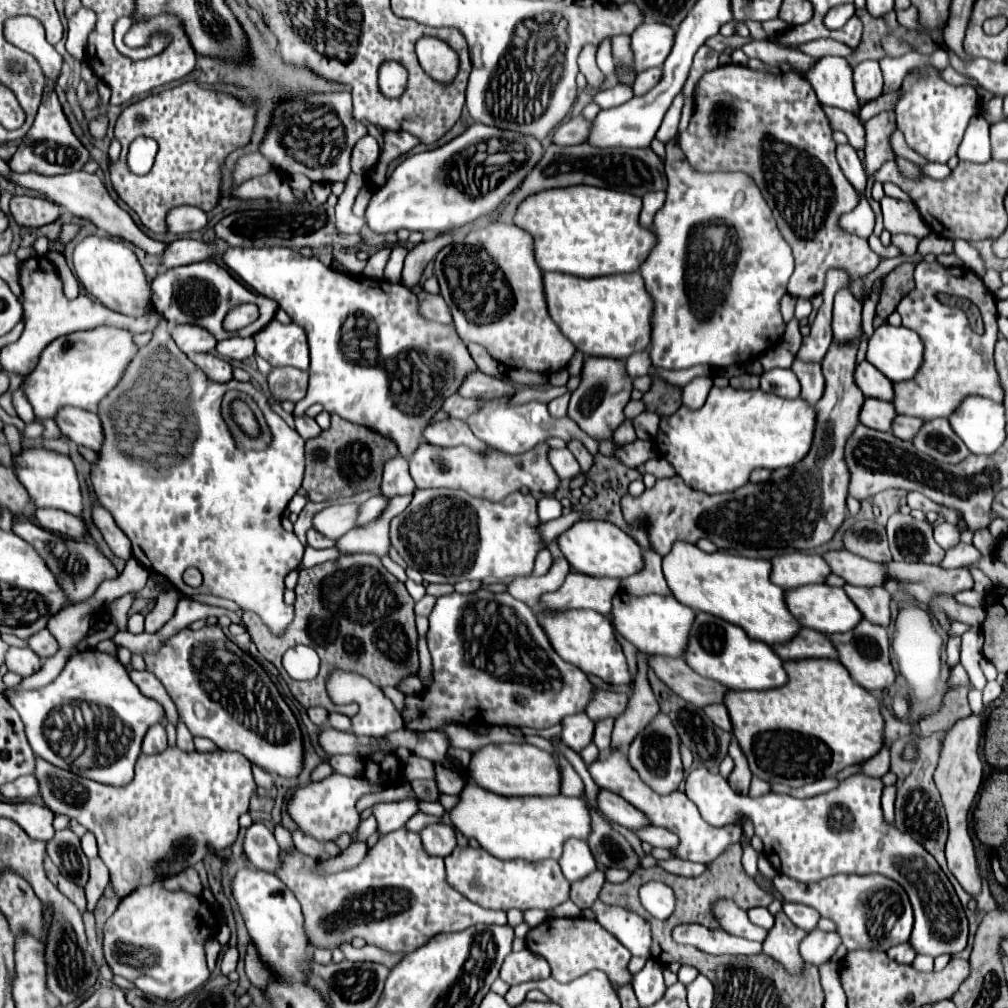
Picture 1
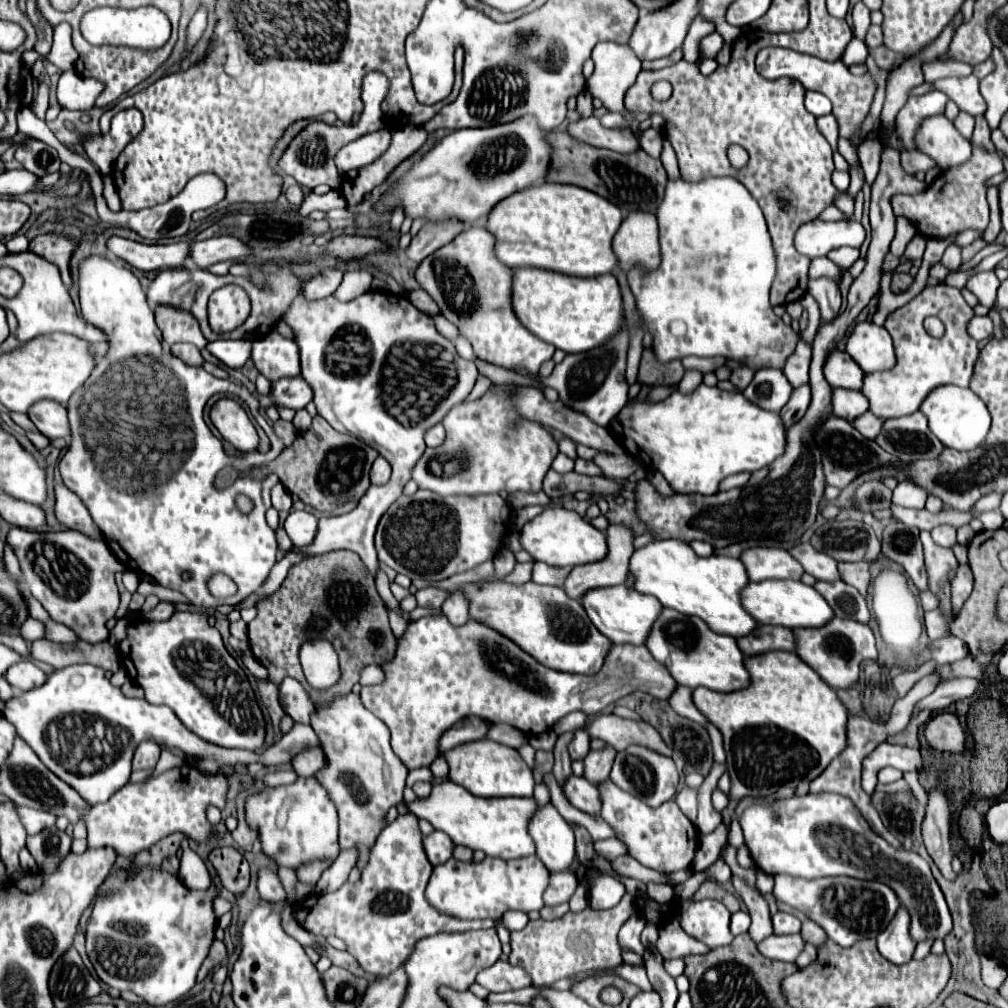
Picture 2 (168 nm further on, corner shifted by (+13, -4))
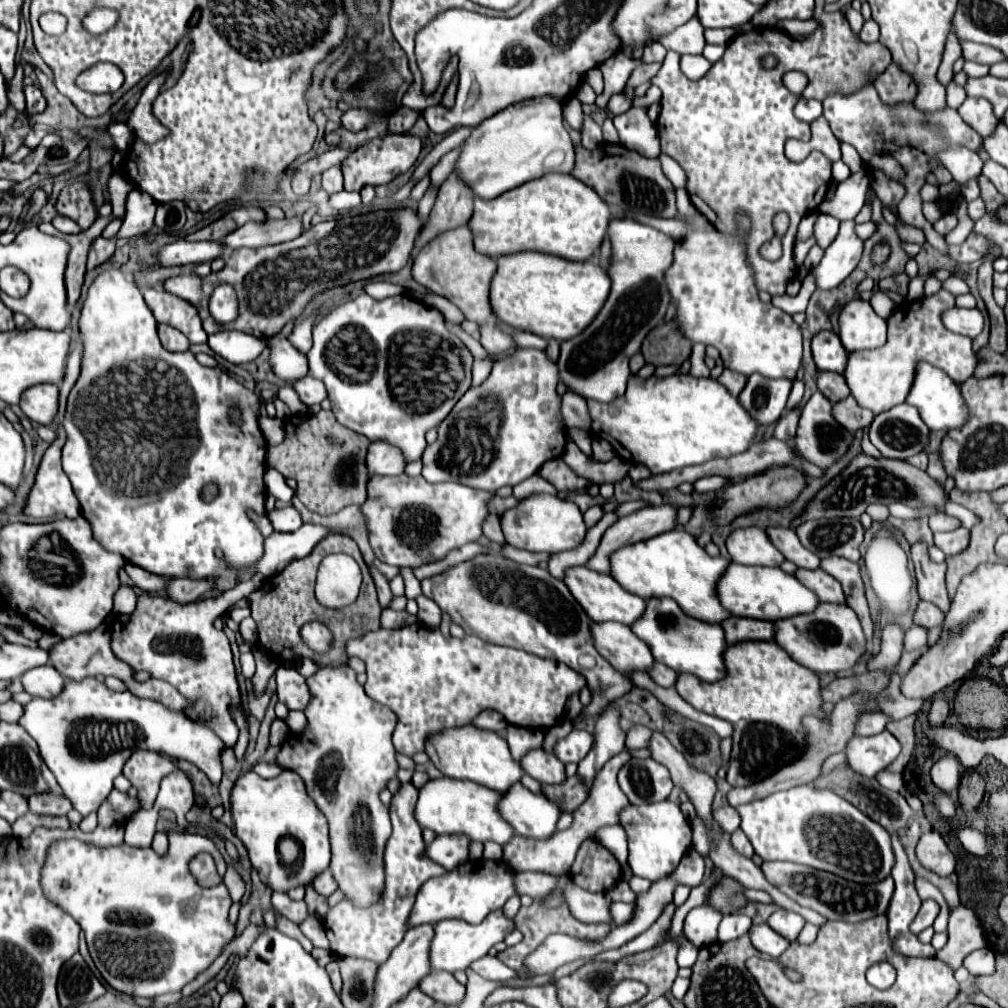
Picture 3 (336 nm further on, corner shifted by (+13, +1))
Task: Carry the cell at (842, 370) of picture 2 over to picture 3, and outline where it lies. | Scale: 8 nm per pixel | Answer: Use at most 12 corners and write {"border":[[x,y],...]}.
{"border":[[835,332],[813,338],[817,370],[845,372],[849,354]]}

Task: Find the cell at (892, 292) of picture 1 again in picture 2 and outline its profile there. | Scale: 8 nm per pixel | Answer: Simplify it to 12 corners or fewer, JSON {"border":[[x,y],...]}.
{"border":[[893,273],[891,291],[903,293],[911,287],[909,273]]}

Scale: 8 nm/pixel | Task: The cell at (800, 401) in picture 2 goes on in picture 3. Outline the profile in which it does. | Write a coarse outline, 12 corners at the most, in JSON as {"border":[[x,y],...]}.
{"border":[[801,410],[785,412],[777,420],[773,436],[793,440]]}

